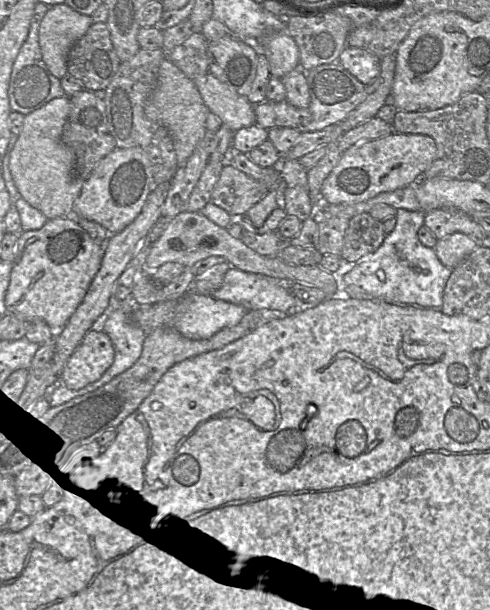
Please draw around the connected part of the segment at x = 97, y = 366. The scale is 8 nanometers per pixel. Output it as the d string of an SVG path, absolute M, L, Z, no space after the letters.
M101 324L87 332L79 346L68 359L61 375L60 381L72 390L79 390L97 381L114 360L114 348L109 336L101 329Z

